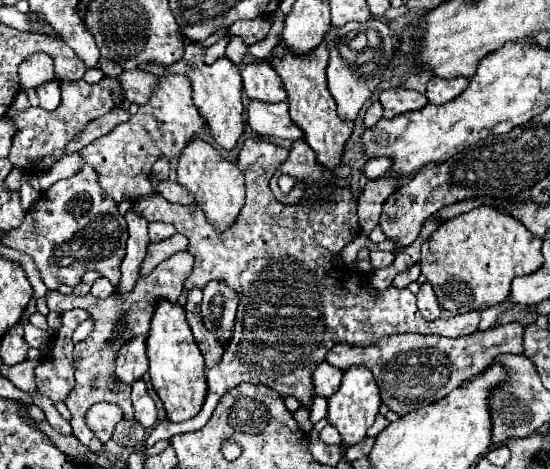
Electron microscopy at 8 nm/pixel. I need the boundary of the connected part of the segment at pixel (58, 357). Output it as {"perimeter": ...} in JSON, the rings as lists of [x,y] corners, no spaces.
{"perimeter":[[[80,308],[64,312],[60,316],[62,328],[52,338],[52,350],[48,350],[42,364],[36,366],[36,386],[52,402],[64,402],[75,386],[72,335],[76,326],[86,318],[88,312]]]}

